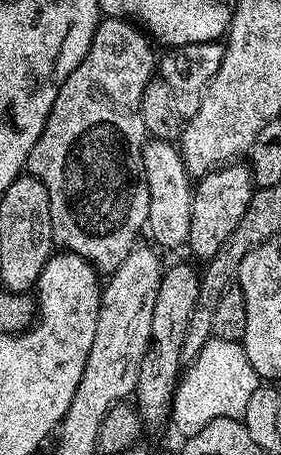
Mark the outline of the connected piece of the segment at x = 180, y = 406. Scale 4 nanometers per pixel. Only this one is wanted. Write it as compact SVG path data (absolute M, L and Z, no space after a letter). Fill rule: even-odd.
M213 338L205 342L197 358L190 361L182 373L175 396L171 399L170 427L175 427L180 437L186 438L197 434L197 430L209 426L209 422L217 418L238 420L245 414L245 405L253 395L253 390L260 386L260 378L253 366L249 366L242 343Z

